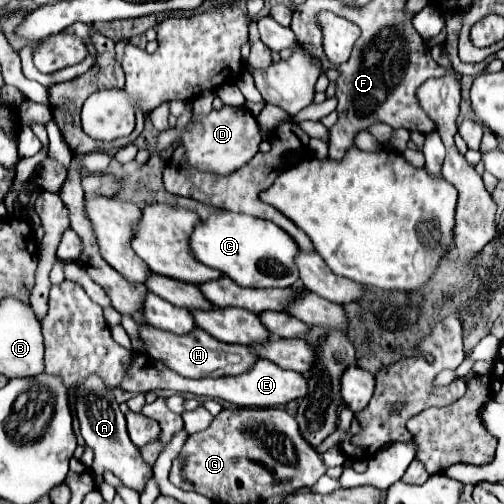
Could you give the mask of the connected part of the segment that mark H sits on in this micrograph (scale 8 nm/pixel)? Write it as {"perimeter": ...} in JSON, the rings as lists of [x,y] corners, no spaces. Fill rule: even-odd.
{"perimeter":[[[141,324],[139,340],[143,342],[145,354],[149,354],[157,362],[163,362],[165,366],[169,366],[171,370],[175,370],[177,374],[181,374],[185,378],[203,378],[203,376],[217,378],[217,376],[241,374],[247,368],[251,368],[251,364],[257,360],[255,352],[251,352],[249,346],[219,342],[201,328],[195,328],[195,330],[179,336],[173,332],[165,332],[165,330],[157,330],[147,324]]]}

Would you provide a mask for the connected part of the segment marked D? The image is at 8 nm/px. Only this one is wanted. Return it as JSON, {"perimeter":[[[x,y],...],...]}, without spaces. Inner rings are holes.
{"perimeter":[[[223,106],[219,112],[213,110],[209,116],[195,122],[193,128],[183,134],[181,144],[187,148],[187,162],[191,166],[223,176],[249,162],[259,152],[261,140],[263,138],[259,134],[259,124],[245,106]]]}

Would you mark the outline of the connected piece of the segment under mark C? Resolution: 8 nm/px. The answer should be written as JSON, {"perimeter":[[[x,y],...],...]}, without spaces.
{"perimeter":[[[219,210],[211,214],[207,220],[201,220],[189,240],[191,246],[191,256],[199,260],[201,264],[219,270],[221,274],[229,276],[235,284],[239,286],[249,286],[249,288],[289,288],[297,282],[299,272],[295,268],[295,252],[297,244],[291,242],[291,236],[283,232],[279,226],[275,226],[269,220],[255,218],[251,214],[241,214],[241,212],[231,212],[231,210]]]}

